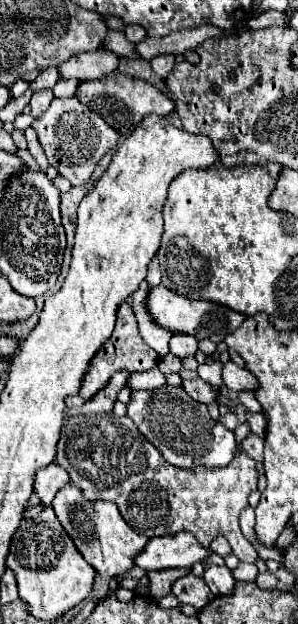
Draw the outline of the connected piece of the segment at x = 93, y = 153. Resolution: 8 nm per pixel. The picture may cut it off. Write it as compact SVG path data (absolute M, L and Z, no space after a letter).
M54 98L50 108L32 122L32 128L36 130L50 166L54 166L60 176L70 180L72 186L84 186L90 180L98 160L118 144L118 134L114 134L114 128L106 126L106 122L98 118L96 112L84 108L76 98Z

